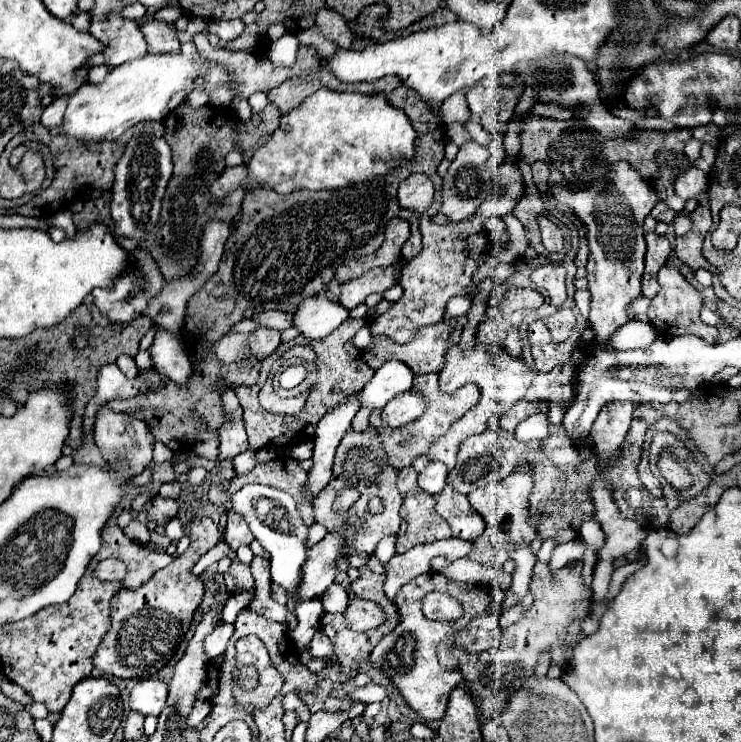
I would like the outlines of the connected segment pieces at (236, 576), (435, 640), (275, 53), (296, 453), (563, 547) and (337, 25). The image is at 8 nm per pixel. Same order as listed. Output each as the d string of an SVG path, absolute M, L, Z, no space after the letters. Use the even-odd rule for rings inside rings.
M238 559L232 561L230 569L224 573L224 581L226 581L226 589L234 595L242 589L250 589L254 587L254 577L250 573L250 567L246 563L240 563Z
M424 573L424 575L418 575L416 579L412 579L410 583L402 585L402 589L396 593L394 601L400 609L402 623L376 645L376 653L372 651L368 655L368 663L372 667L380 669L394 683L398 693L404 697L404 701L420 717L424 717L426 721L442 719L442 715L446 711L448 695L462 681L462 673L442 669L442 665L438 663L438 657L436 657L436 647L452 629L464 629L472 617L480 615L488 607L490 597L484 587L450 581L442 573ZM430 591L446 591L450 597L454 597L456 601L462 603L464 613L456 621L456 625L448 623L448 621L430 621L422 615L422 597Z
M286 33L286 35L280 37L278 41L272 41L272 43L270 43L268 59L270 59L274 65L280 65L280 67L292 67L292 63L296 61L298 45L300 45L298 39L296 39L292 33Z
M302 441L294 447L290 447L290 457L296 461L304 461L312 457L312 441Z
M577 538L568 543L561 543L553 551L549 567L552 570L557 570L566 565L566 561L571 559L580 559L586 549L586 543L582 539Z
M331 9L320 10L315 22L316 27L320 29L320 33L322 33L326 39L334 41L334 43L336 43L338 47L342 47L342 49L350 49L350 47L352 47L356 35L350 31L348 23L346 23L336 11L332 11Z

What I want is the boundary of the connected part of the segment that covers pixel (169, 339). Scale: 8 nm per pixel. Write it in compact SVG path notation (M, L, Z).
M158 331L150 351L154 359L154 369L160 371L160 375L166 375L176 385L186 387L192 375L192 363L182 339L170 331Z

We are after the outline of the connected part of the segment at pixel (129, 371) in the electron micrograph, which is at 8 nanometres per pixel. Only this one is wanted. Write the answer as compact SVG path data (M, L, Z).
M128 355L118 357L118 359L116 359L116 365L118 365L118 369L120 369L126 377L136 377L136 375L138 375L138 367L136 367L134 359L128 357Z

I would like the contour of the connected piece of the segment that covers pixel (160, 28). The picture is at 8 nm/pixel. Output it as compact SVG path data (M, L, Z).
M148 21L140 29L148 43L148 53L162 55L164 51L180 51L180 41L166 21Z

